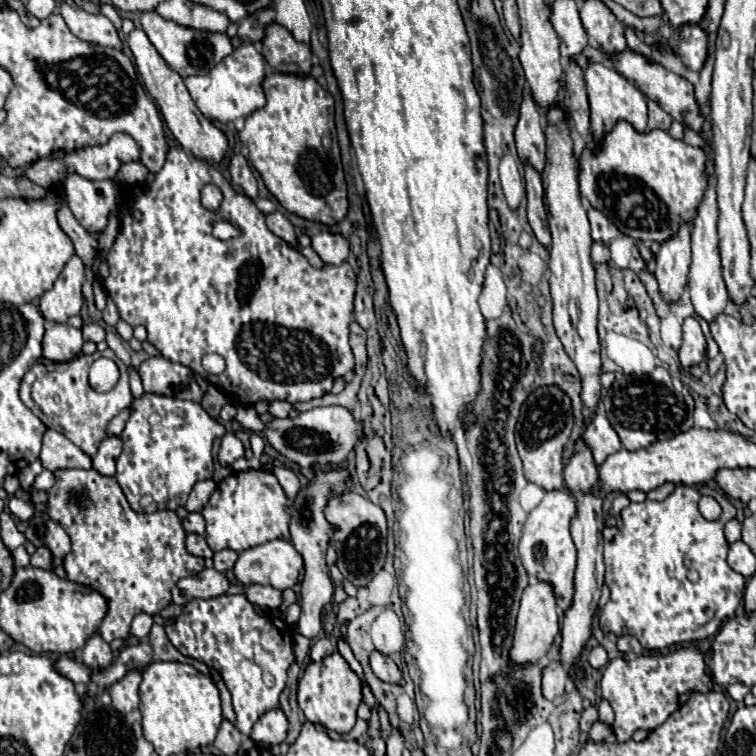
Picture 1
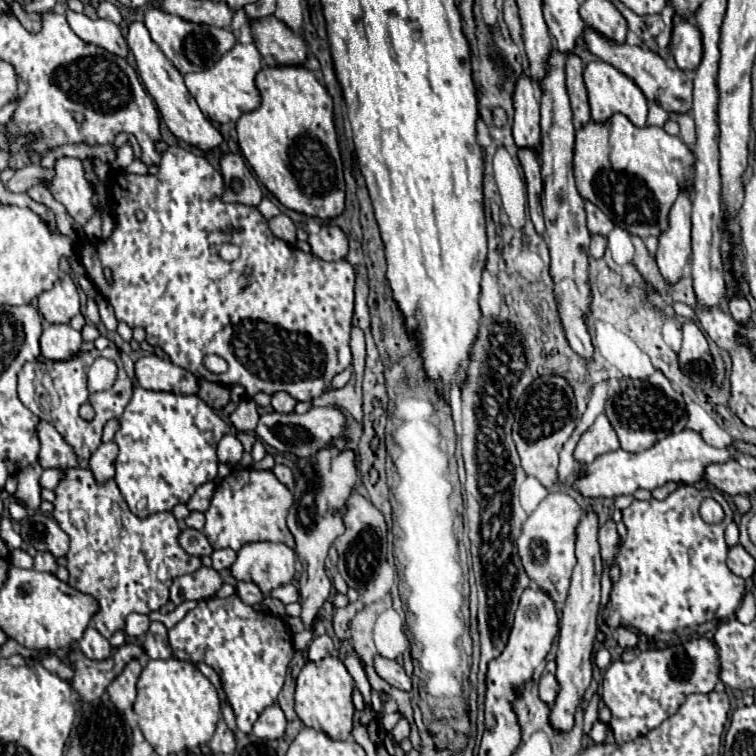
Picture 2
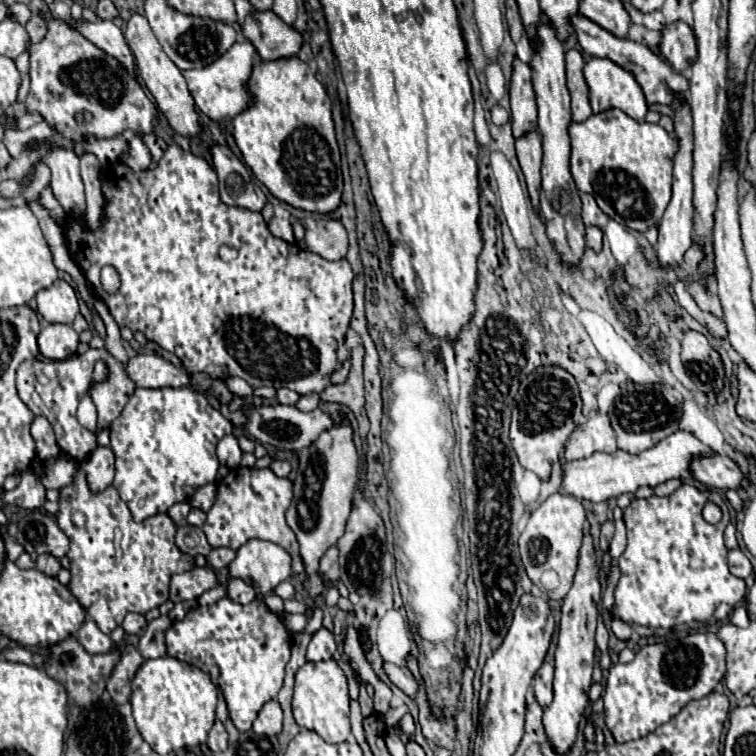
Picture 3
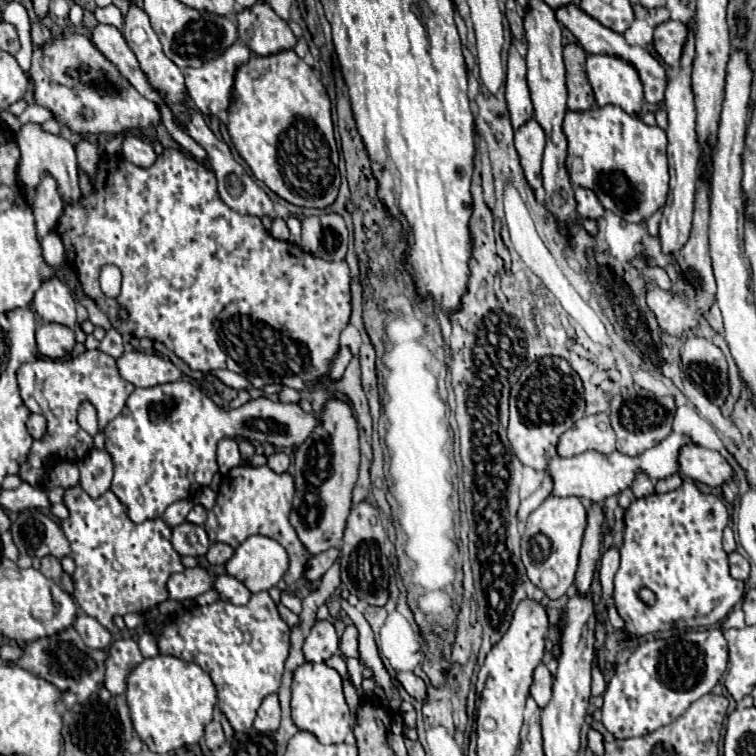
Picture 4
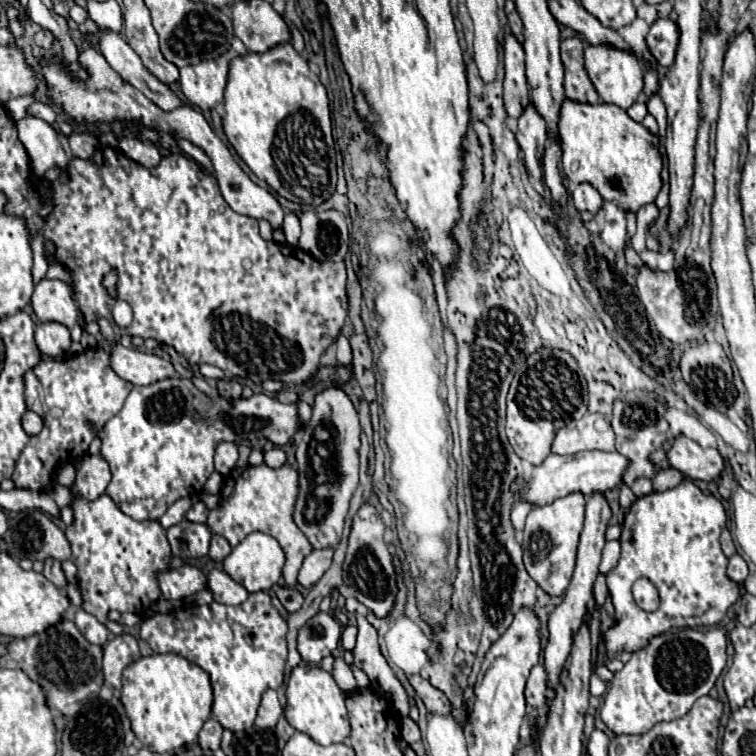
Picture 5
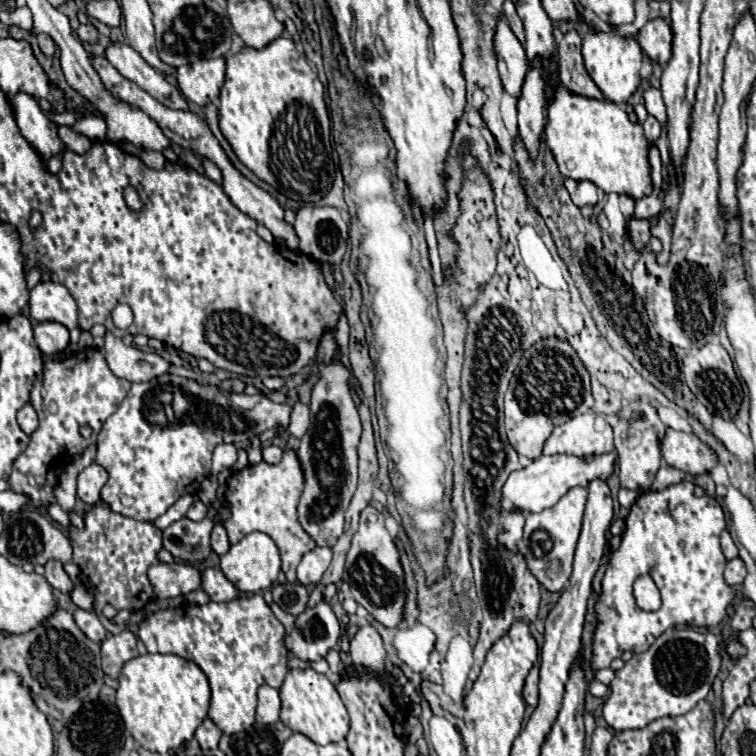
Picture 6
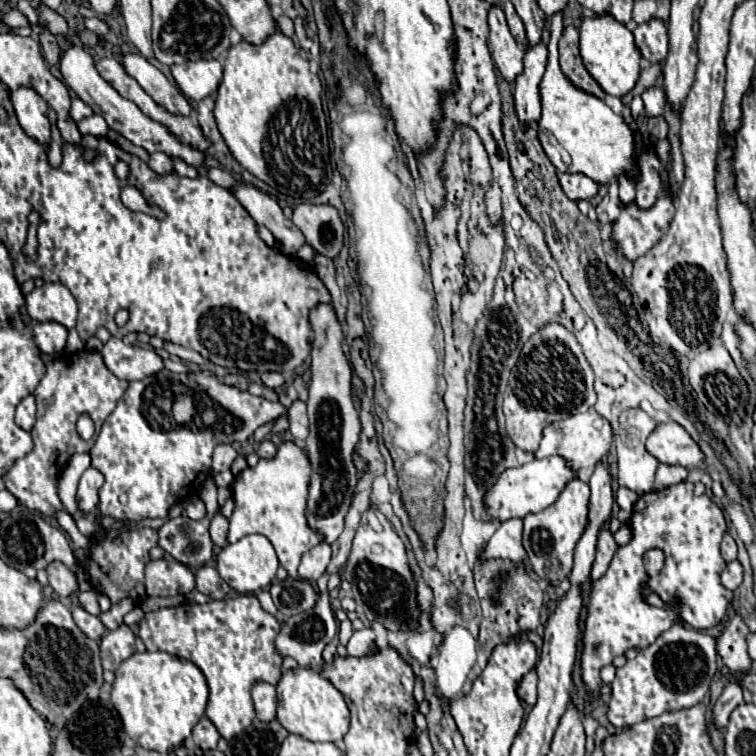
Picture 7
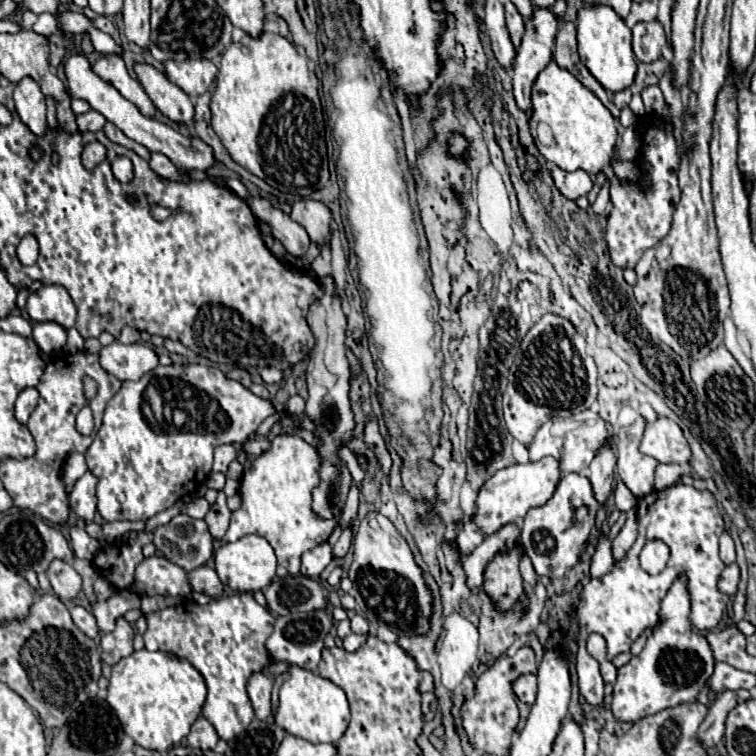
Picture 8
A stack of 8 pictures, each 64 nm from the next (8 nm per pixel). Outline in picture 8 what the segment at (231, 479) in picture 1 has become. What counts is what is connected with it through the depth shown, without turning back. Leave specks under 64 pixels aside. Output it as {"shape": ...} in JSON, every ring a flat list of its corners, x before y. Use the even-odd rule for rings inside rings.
{"shape":[[280,434,272,448,258,456,250,470,240,478,238,494,242,504,232,512,232,522,222,542,240,540,246,534,258,534,270,542,282,564,292,576,298,576,302,552,328,540,336,520,318,520,312,514,312,488,318,486,318,452,296,434]]}

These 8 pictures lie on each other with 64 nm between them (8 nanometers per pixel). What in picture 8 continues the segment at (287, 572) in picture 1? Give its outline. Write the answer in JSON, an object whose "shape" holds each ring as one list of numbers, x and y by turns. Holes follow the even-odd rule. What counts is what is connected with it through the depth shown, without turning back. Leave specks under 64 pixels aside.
{"shape":[[256,534,244,536,232,544,222,544,216,550,214,560,216,560,216,572,220,580,238,592,256,592,266,588,270,580,276,576,276,566,278,566,272,546,262,536,256,536]]}

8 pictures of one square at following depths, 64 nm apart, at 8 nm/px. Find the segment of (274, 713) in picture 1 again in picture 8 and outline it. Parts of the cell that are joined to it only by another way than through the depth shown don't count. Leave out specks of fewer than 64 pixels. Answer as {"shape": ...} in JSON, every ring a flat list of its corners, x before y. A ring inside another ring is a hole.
{"shape":[[252,674,250,676,248,696,250,696,254,712,260,720,270,720,272,718,270,692,272,692,272,678,268,678,266,674]]}

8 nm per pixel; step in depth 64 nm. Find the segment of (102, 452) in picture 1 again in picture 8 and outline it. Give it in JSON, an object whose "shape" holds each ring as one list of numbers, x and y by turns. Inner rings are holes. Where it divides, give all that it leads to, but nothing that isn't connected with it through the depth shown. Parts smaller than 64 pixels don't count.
{"shape":[[86,472,70,492,70,508,84,520,92,520,96,512,96,484,98,478,92,472]]}

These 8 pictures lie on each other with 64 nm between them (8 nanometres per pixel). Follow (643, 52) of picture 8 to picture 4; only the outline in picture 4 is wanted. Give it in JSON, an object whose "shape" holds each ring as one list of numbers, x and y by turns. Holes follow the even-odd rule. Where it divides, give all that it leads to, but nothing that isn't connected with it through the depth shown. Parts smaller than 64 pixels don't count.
{"shape":[[668,20,656,26,654,48,662,60,678,70,678,60,682,58,682,44,686,44,686,24,678,20]]}

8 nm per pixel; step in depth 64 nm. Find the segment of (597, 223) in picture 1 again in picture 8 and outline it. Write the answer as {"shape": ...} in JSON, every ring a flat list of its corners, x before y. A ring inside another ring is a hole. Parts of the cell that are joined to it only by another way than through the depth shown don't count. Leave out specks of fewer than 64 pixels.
{"shape":[[554,166,552,168,552,178,554,178,558,190,570,200,576,200,580,196,588,196,588,192,594,186,592,178,586,172,582,172,582,170,578,170,578,172,564,172,558,166]]}

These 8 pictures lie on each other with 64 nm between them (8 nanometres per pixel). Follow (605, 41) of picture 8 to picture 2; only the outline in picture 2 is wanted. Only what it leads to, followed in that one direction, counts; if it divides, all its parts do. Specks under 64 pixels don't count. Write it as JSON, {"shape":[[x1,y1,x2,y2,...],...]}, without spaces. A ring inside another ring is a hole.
{"shape":[[596,60,590,62,584,68,584,82,588,88,588,100,590,100,590,110,592,110,592,122,606,122,614,114,624,114,628,120,636,126,646,126,646,114,648,114,648,102,644,102,642,90,620,70,614,66]]}

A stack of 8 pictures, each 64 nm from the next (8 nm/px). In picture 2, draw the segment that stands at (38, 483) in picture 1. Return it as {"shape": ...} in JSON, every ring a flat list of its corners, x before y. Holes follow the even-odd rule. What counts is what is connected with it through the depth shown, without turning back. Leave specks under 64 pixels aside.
{"shape":[[44,470,40,476,40,486,52,490,60,480,62,480,62,470]]}

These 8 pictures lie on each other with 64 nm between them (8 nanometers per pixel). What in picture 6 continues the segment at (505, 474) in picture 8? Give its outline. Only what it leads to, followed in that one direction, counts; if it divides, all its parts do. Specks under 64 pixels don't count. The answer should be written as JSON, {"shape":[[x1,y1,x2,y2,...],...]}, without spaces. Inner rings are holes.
{"shape":[[556,454,556,456,540,456,538,460,530,462,528,468,512,472,510,478,504,484,504,494,500,500,502,510,510,512,512,508,520,508,522,512,540,512,544,508,554,506,570,488,582,486,588,488,590,480,606,480,612,476,618,462,618,454,598,454,598,456,568,456,568,454]]}

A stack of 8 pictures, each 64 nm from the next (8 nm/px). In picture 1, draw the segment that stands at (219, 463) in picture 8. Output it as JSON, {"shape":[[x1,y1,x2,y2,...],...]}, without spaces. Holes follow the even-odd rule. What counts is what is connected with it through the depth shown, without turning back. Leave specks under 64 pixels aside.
{"shape":[[226,434,222,438,222,444,220,444,220,452,218,452,218,462,224,464,224,466,232,466,234,460,242,458,244,456,244,446,242,442,234,436,234,434]]}

